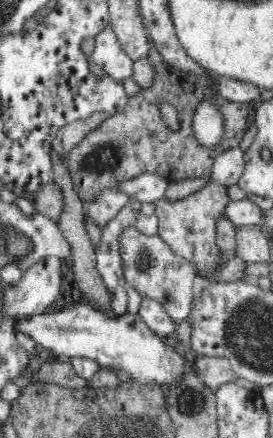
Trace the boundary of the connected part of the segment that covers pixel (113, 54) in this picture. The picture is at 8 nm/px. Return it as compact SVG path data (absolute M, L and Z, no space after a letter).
M110 23L96 36L92 60L105 69L107 75L120 83L132 77L132 58L122 48L122 42Z

